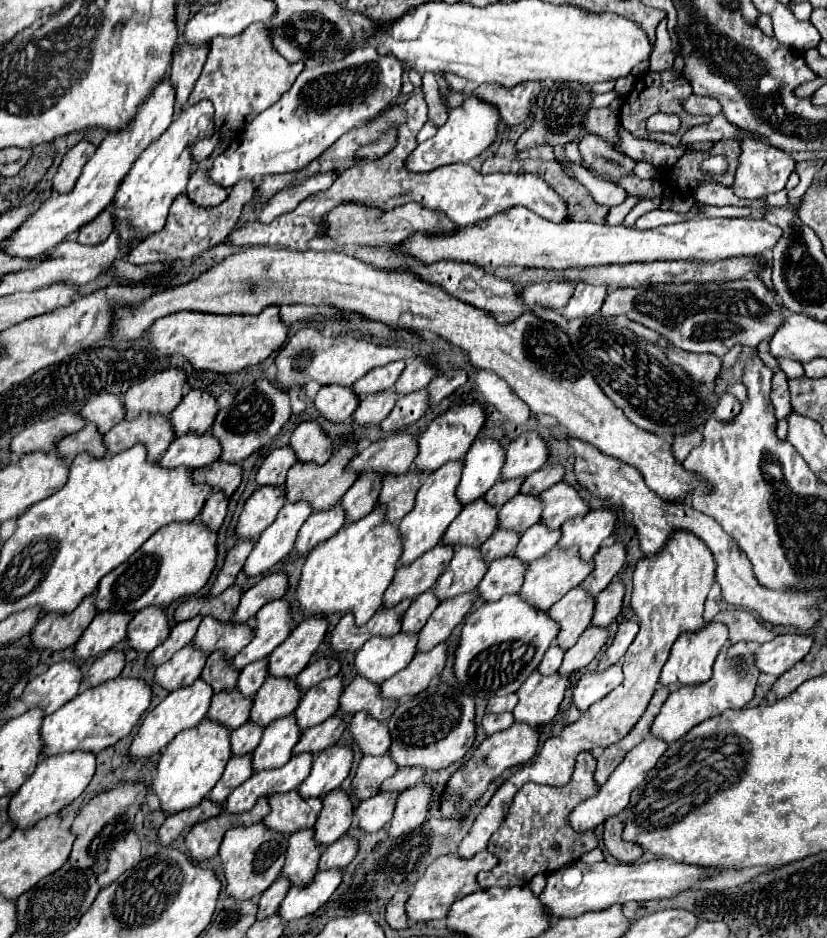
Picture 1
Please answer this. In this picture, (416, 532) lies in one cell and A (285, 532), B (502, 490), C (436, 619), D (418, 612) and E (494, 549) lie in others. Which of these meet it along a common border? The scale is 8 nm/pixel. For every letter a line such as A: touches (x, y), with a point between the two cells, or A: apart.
A: apart
B: apart
C: apart
D: apart
E: apart

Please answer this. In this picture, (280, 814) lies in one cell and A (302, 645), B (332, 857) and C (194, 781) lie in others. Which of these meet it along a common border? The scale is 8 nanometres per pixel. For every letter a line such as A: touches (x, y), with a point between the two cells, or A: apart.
A: apart
B: apart
C: apart

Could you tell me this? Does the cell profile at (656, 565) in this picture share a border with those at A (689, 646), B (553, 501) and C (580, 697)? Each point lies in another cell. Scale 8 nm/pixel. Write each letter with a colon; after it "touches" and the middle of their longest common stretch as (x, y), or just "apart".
A: touches (671, 648)
B: apart
C: touches (610, 691)

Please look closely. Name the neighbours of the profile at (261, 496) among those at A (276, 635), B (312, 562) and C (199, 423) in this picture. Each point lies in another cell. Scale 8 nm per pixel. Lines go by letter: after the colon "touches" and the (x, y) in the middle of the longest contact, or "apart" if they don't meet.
A: apart
B: apart
C: apart

